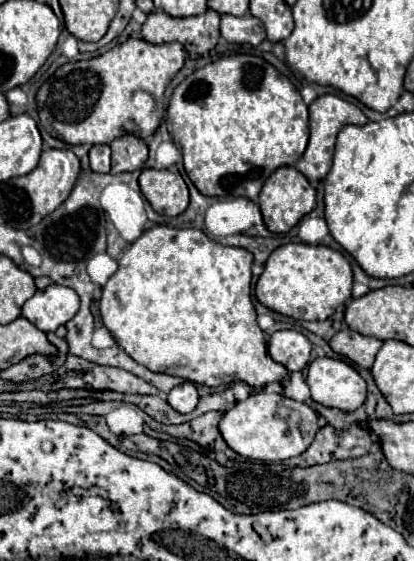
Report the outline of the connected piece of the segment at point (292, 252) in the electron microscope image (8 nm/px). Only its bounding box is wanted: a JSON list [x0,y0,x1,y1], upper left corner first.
[255,243,353,321]

